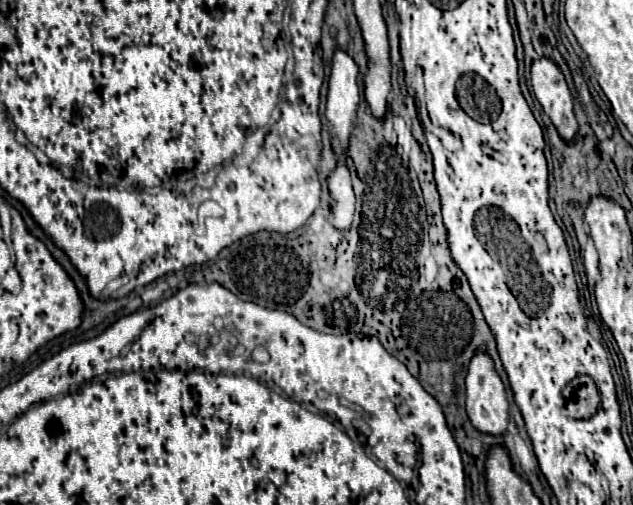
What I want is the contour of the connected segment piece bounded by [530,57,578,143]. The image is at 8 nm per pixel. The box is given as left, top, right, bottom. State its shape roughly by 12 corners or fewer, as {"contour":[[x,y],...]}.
{"contour":[[550,57],[532,63],[534,95],[572,143],[578,123],[562,71]]}

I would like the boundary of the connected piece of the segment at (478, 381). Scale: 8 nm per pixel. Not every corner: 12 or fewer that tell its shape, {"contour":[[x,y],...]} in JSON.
{"contour":[[478,349],[466,375],[466,411],[482,433],[508,427],[494,359]]}

